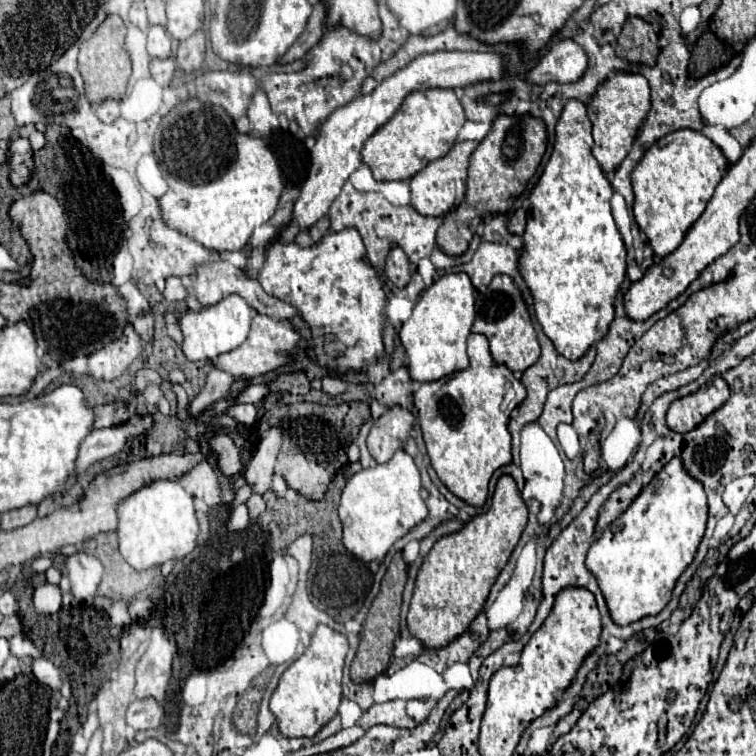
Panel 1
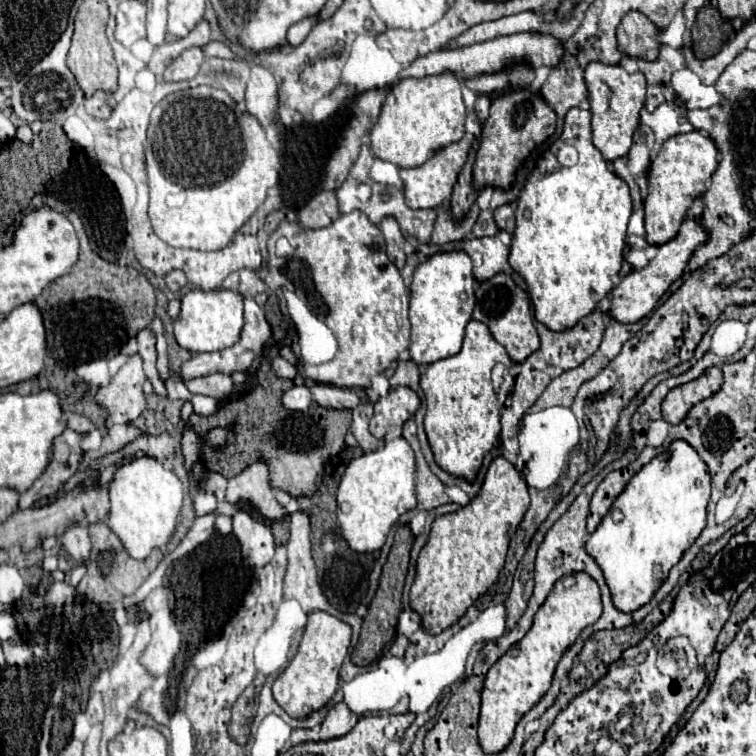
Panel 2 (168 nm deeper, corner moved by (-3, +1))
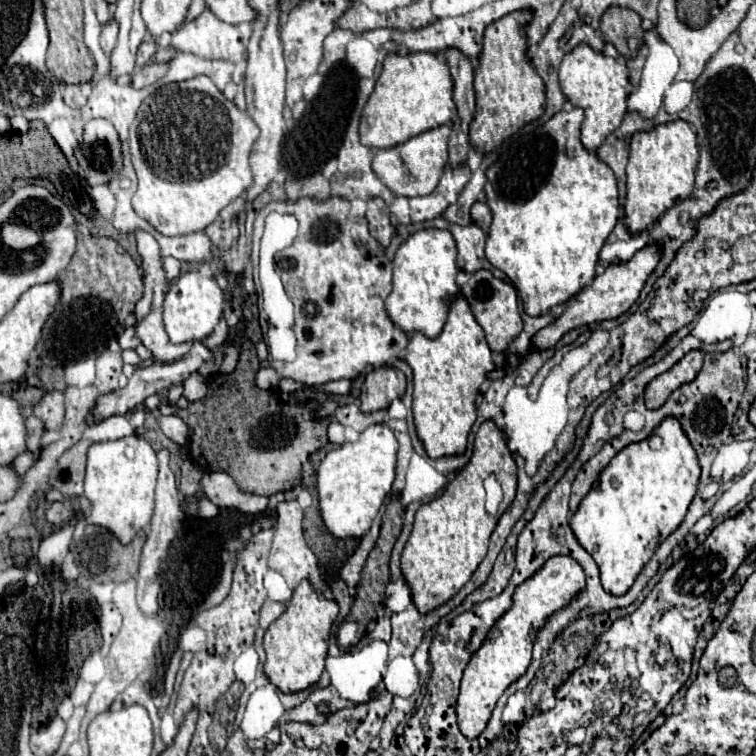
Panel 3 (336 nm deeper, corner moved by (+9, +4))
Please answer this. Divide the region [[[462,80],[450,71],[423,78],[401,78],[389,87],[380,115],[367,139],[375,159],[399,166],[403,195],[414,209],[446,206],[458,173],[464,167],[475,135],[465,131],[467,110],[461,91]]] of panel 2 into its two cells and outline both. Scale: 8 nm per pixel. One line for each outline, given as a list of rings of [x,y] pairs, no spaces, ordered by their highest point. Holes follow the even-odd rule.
[[[450,71],[423,78],[401,78],[389,87],[380,115],[369,129],[367,139],[375,159],[387,160],[401,168],[421,166],[436,151],[460,140],[465,134],[467,110],[461,91],[462,80]]]
[[[465,131],[460,140],[436,151],[421,166],[412,168],[399,167],[398,173],[403,183],[403,195],[408,206],[414,209],[434,209],[438,206],[446,206],[451,199],[454,183],[457,182],[458,173],[464,167],[468,153],[475,140],[475,135]]]

